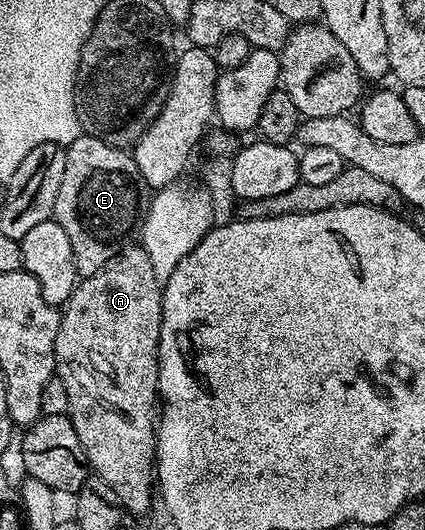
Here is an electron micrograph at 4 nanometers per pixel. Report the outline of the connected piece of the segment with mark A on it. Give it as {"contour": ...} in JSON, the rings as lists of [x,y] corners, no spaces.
{"contour":[[[140,244],[126,245],[115,257],[107,260],[99,272],[95,272],[90,278],[81,278],[73,294],[69,297],[61,310],[61,323],[59,332],[55,336],[55,374],[67,384],[67,396],[69,397],[69,418],[73,421],[75,433],[79,435],[79,444],[83,444],[83,452],[89,461],[90,471],[97,474],[100,481],[108,488],[117,499],[122,511],[129,514],[145,514],[155,502],[155,451],[157,448],[157,435],[155,433],[155,411],[159,406],[157,392],[157,349],[161,343],[161,291],[163,284],[155,276],[155,268],[151,268],[151,256],[147,256],[145,249]]]}

